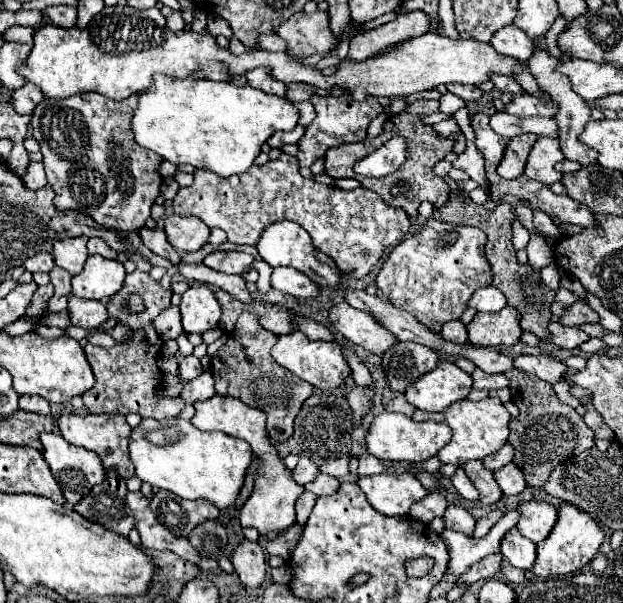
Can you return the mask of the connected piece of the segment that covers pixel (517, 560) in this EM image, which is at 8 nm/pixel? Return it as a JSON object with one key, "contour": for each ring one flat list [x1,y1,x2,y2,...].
{"contour":[[511,528,503,542,501,542,501,554,503,558,515,566,515,568,521,568,521,570,531,570,533,568,533,562,537,558,537,552,535,552,535,544,531,540,525,540,517,528]]}

